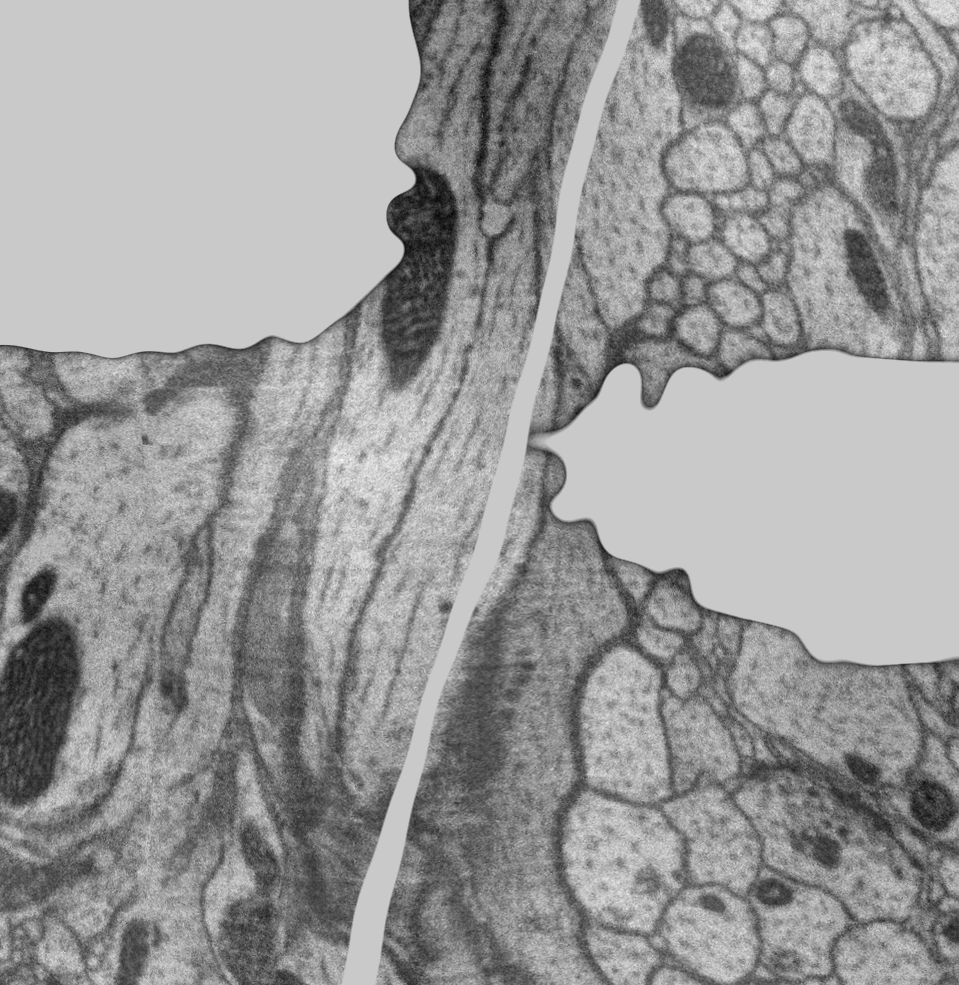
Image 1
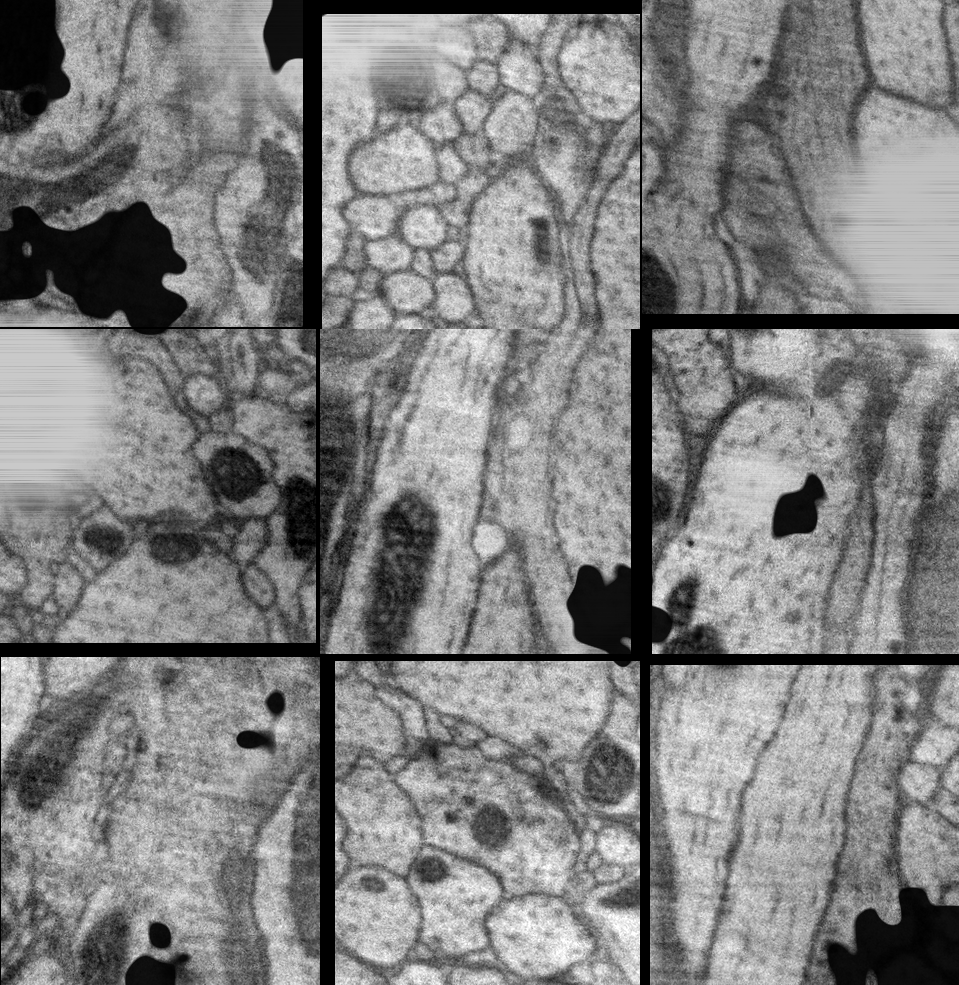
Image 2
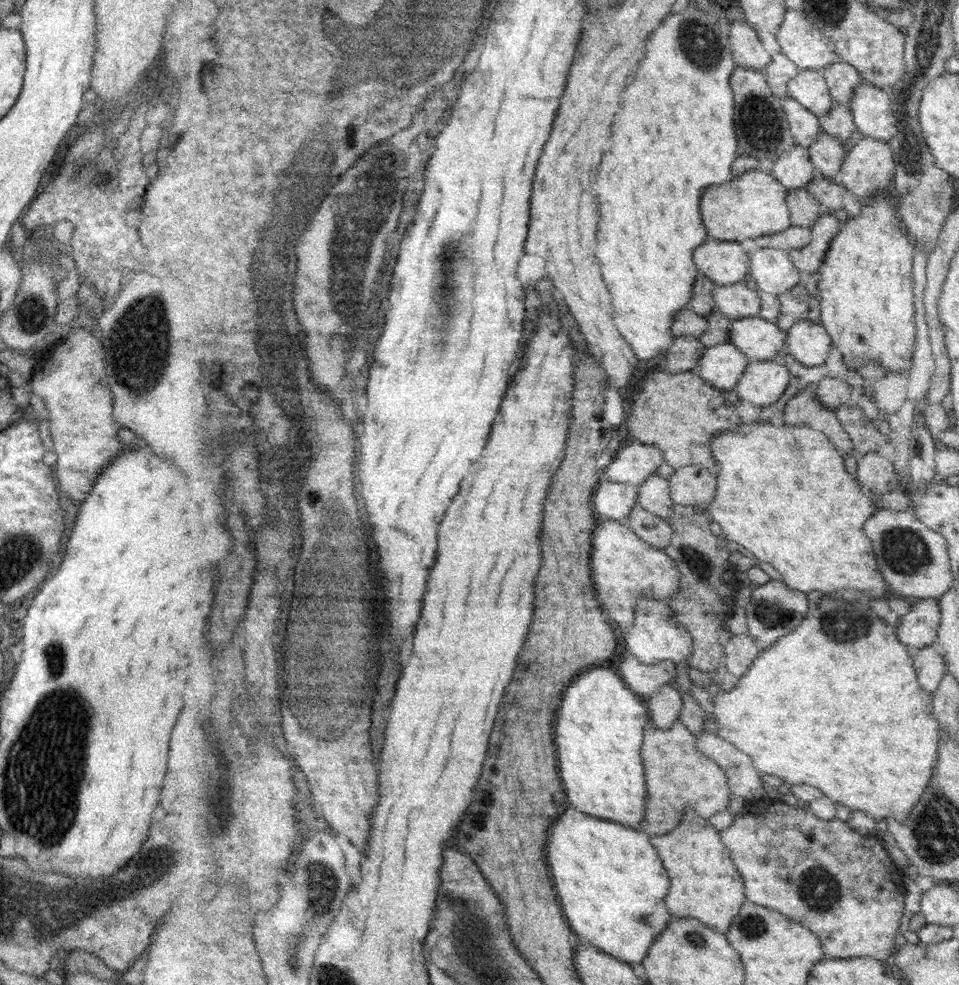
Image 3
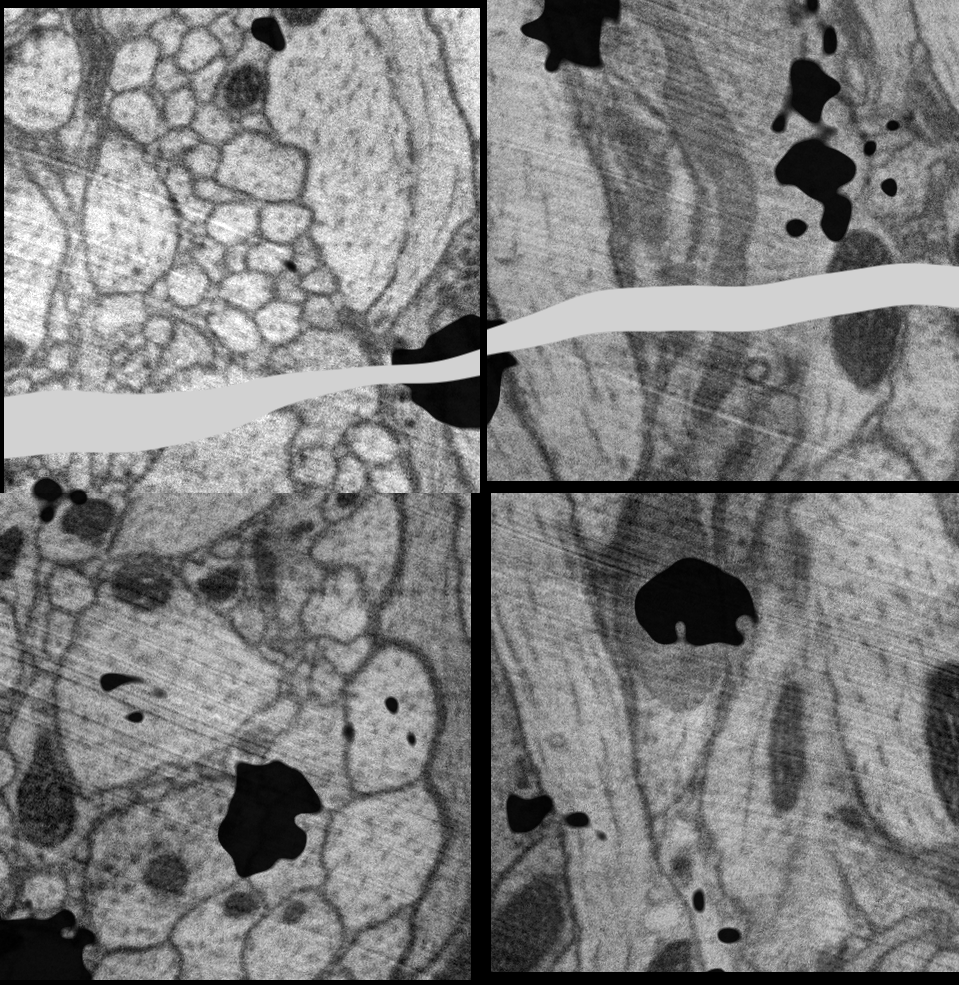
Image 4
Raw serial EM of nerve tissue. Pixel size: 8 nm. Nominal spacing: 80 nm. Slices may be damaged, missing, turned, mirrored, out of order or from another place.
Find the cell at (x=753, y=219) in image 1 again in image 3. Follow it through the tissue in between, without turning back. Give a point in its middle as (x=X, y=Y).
(x=774, y=269)

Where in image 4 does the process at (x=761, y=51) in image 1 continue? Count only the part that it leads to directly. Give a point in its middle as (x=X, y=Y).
(x=199, y=46)

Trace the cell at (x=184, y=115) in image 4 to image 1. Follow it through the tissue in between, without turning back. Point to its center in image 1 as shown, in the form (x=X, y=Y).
(x=776, y=108)

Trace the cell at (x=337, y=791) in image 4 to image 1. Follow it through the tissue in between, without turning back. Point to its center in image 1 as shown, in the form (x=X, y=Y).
(x=699, y=739)

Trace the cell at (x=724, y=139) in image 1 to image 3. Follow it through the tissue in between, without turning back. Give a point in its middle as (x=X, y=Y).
(x=754, y=206)

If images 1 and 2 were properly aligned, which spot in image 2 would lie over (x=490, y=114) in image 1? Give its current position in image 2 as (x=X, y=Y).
(x=491, y=435)

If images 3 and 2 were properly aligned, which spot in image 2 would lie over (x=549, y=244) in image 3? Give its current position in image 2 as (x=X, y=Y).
(x=500, y=514)

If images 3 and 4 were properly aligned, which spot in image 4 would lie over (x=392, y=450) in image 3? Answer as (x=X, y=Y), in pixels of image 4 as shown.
(x=612, y=424)

